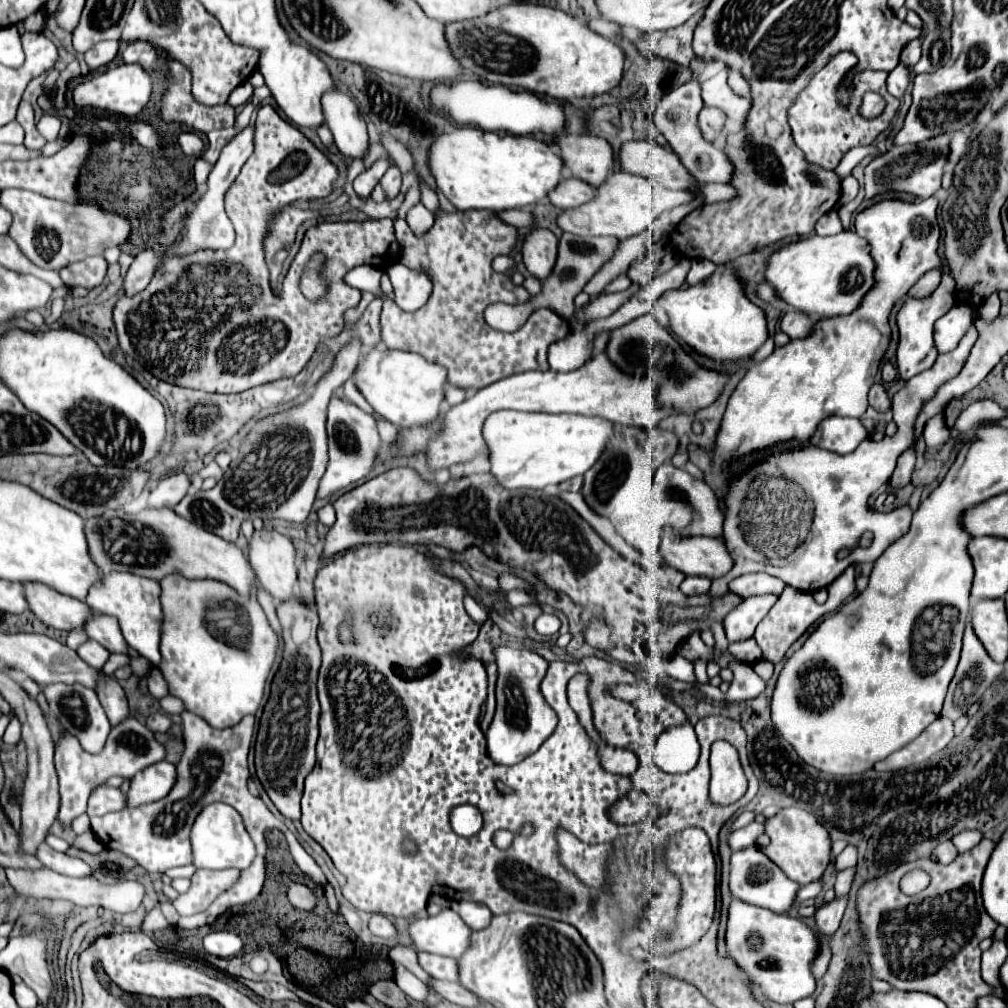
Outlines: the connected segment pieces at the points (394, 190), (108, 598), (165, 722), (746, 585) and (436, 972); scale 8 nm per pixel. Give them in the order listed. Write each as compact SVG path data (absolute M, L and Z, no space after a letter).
M389 167L389 171L381 179L381 187L385 189L387 199L391 199L391 197L395 197L399 193L399 187L401 187L401 171L399 171L399 167Z
M109 573L107 577L101 579L101 587L91 587L85 603L97 613L117 617L127 645L157 667L161 663L159 635L163 625L163 609L159 603L159 595L161 587L153 579L143 579L131 573Z
M155 713L155 715L149 715L149 717L147 717L145 725L147 725L151 731L155 731L155 733L165 733L165 731L171 727L171 719L165 717L165 715L161 715L161 713Z
M753 573L753 575L741 575L735 581L731 581L731 591L741 597L753 597L761 593L775 593L779 595L785 589L785 583L781 579L775 579L767 573Z
M419 953L419 963L435 979L451 981L451 983L459 981L457 961L451 959L451 957L441 957L441 955L431 955L431 953Z

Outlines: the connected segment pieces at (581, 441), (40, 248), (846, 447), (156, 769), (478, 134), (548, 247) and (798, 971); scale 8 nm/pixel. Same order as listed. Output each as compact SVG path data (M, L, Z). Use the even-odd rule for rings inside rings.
M497 411L483 425L483 437L491 451L491 473L507 489L543 489L585 475L603 455L611 435L617 435L615 423L587 415Z
M5 189L1 205L13 213L9 237L19 245L23 255L41 269L61 269L89 255L101 255L107 247L117 247L129 237L129 223L117 215L101 211L95 205L71 205L47 199L25 189Z
M827 417L825 421L819 423L815 435L811 437L811 443L819 449L847 455L855 451L855 447L859 447L859 443L867 437L869 433L859 419Z
M161 761L147 767L145 771L139 771L139 775L131 779L131 789L127 793L129 807L163 799L175 785L175 779L177 779L177 767L169 761Z
M459 127L441 135L429 149L437 187L459 209L487 209L493 213L539 205L563 181L563 157L545 141Z
M533 229L523 243L523 263L537 279L547 279L555 267L559 241L549 229Z
M733 899L729 907L725 939L727 953L749 975L751 983L761 987L767 999L777 1003L795 1003L797 999L813 995L817 981L811 975L811 959L815 959L815 951L819 951L819 939L815 939L815 931L803 919L779 915L769 909ZM753 931L763 937L763 945L755 953L751 953L751 949L747 947L747 937Z

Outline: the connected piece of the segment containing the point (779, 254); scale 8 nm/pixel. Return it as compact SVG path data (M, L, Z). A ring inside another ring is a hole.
M849 229L833 237L803 237L797 243L781 247L769 257L765 277L791 307L821 319L839 317L851 315L851 311L859 307L863 295L873 289L875 261L871 261L871 245L867 239Z

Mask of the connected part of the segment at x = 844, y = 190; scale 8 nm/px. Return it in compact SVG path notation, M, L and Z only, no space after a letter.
M849 175L841 181L841 203L849 203L857 196L859 191L859 183L856 179Z

